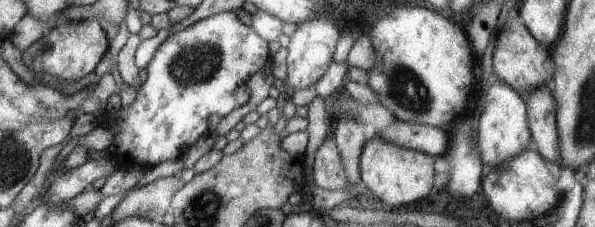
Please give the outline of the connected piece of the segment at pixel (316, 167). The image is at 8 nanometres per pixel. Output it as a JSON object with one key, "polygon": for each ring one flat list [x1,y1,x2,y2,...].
{"polygon":[[332,135,324,139,324,142,316,151,312,171,314,183,322,189,341,190,347,187,349,183,343,161,338,149,336,140]]}

